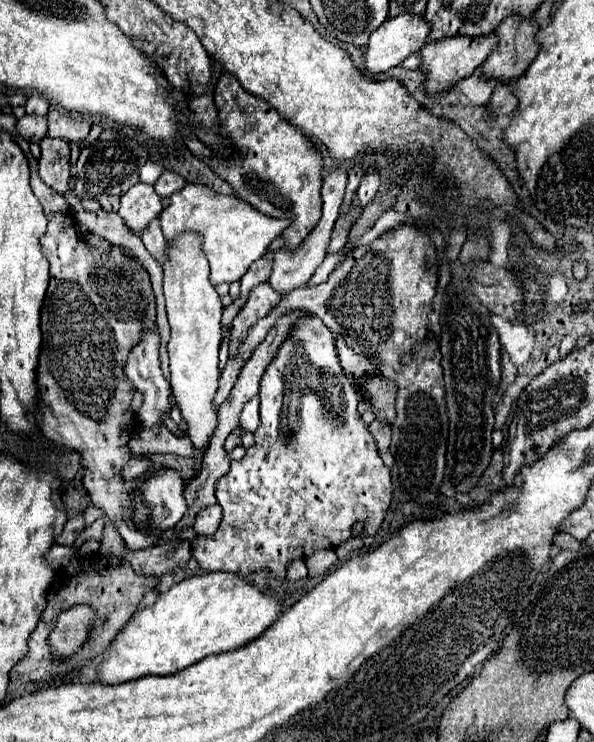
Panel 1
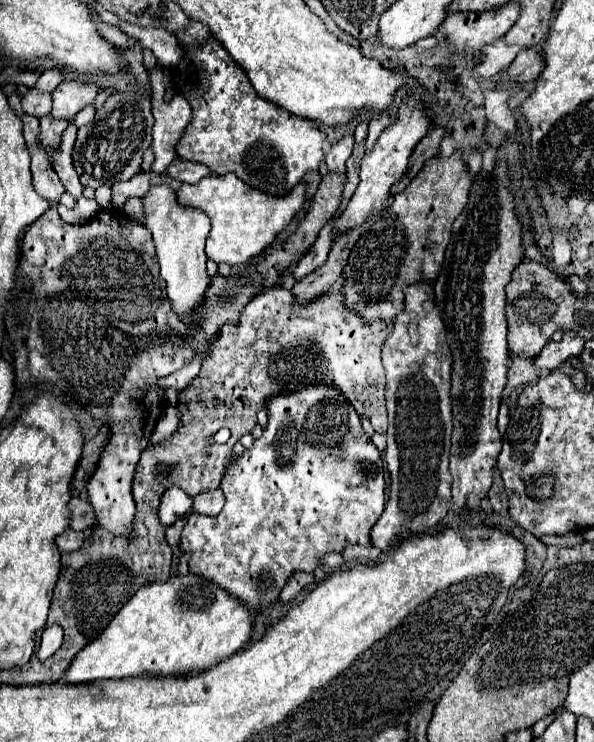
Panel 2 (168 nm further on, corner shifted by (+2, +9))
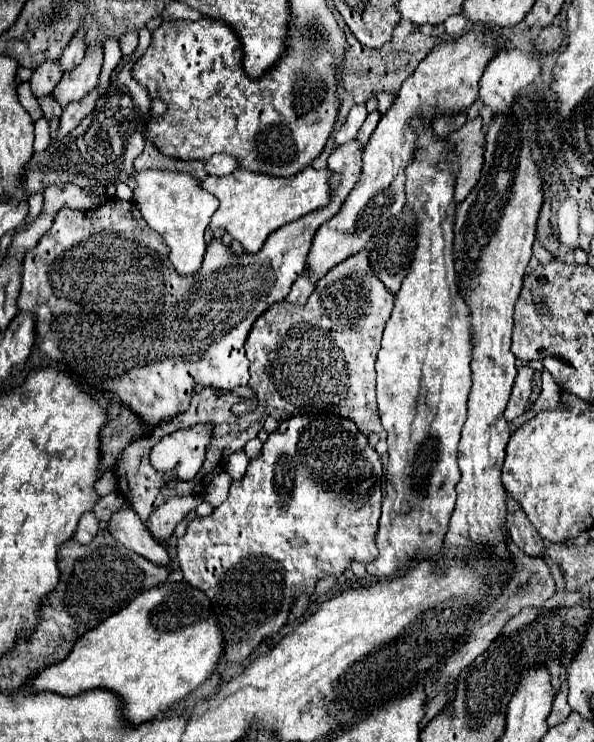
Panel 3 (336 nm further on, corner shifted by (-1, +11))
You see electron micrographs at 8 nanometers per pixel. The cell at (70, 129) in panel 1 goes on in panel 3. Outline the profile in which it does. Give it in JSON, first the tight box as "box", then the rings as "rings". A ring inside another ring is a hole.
{"box":[54,43,102,107],"rings":[[[94,43],[86,49],[84,61],[70,73],[64,73],[58,85],[54,87],[56,101],[62,107],[72,101],[80,101],[90,89],[98,85],[100,71],[102,71],[102,43]]]}

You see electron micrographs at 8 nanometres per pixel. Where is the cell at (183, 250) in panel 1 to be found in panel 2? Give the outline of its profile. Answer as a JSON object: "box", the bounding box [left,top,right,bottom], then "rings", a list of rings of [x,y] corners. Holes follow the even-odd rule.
{"box":[143,185,211,323],"rings":[[[167,185],[153,187],[143,201],[147,217],[145,227],[153,233],[161,277],[167,283],[171,311],[175,311],[175,315],[179,315],[185,323],[193,323],[193,313],[197,307],[201,307],[201,303],[205,303],[205,291],[211,285],[211,277],[205,271],[205,239],[209,235],[209,219],[199,209],[179,205],[175,201],[175,193],[169,191]]]}

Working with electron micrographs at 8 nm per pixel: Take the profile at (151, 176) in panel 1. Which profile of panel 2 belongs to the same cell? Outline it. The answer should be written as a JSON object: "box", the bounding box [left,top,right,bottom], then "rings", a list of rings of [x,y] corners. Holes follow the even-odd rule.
{"box":[149,69,191,173],"rings":[[[153,69],[149,77],[153,85],[153,115],[155,115],[153,145],[151,145],[155,153],[155,161],[151,171],[163,173],[167,165],[177,157],[175,145],[179,143],[185,127],[191,121],[191,105],[181,93],[175,93],[171,103],[163,101],[165,87],[163,87],[161,69]]]}

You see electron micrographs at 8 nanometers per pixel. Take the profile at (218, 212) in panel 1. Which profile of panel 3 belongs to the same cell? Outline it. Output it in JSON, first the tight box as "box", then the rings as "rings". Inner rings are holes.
{"box":[202,167,332,253],"rings":[[[306,167],[306,171],[296,173],[294,177],[278,179],[238,169],[226,177],[208,175],[206,181],[202,181],[202,187],[220,199],[220,207],[212,219],[212,229],[224,227],[226,233],[230,233],[232,239],[238,239],[248,253],[256,253],[272,231],[326,207],[332,197],[330,169],[316,171],[314,167]]]}

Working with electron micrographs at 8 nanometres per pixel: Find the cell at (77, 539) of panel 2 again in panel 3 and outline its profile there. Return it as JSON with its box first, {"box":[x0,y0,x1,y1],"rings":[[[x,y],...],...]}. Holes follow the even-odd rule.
{"box":[74,511,98,545],"rings":[[[88,511],[88,513],[84,513],[84,515],[80,517],[78,529],[76,529],[76,533],[74,533],[74,539],[76,539],[78,543],[82,543],[82,545],[88,545],[88,543],[94,539],[96,533],[98,533],[98,519],[96,519],[96,515],[94,515],[92,511]]]}

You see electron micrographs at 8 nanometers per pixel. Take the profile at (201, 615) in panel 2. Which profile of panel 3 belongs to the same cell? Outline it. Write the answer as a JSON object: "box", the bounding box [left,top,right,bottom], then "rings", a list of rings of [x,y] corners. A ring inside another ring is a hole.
{"box":[26,581,224,725],"rings":[[[186,581],[154,587],[114,613],[114,617],[102,621],[102,625],[82,635],[78,639],[78,645],[74,645],[74,649],[70,651],[70,657],[66,657],[66,661],[60,661],[58,665],[48,665],[46,669],[42,669],[42,673],[34,677],[30,685],[26,685],[26,691],[50,691],[64,697],[74,697],[92,689],[114,691],[116,695],[120,695],[122,715],[126,721],[130,721],[132,725],[148,723],[168,711],[176,701],[184,699],[214,673],[222,657],[222,641],[224,639],[210,609],[210,601],[202,591],[190,587]]]}

